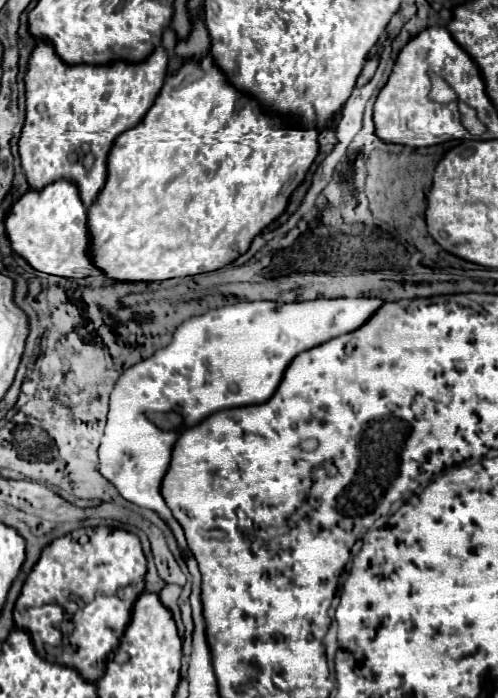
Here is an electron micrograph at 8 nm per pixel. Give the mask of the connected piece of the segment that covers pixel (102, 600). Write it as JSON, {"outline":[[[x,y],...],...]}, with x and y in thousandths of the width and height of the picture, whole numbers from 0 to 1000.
{"outline":[[[195,754],[163,756],[135,768],[106,774],[86,791],[66,819],[58,822],[42,854],[30,865],[30,897],[50,903],[66,914],[66,926],[82,943],[106,951],[151,957],[175,977],[195,977],[211,966],[215,940],[239,926],[243,911],[263,891],[263,874],[271,860],[291,842],[291,794],[271,765]]]}

